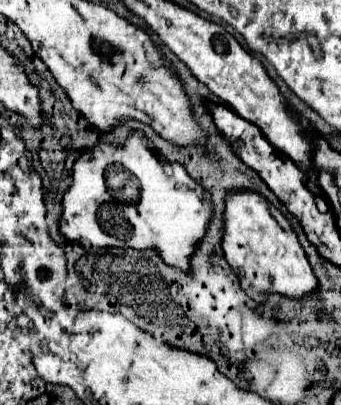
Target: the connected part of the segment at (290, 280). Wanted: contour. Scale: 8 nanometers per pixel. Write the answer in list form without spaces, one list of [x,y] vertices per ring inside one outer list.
[[[230,190],[224,200],[224,258],[240,278],[242,290],[262,302],[270,292],[302,298],[316,288],[316,276],[288,220],[252,190]]]

